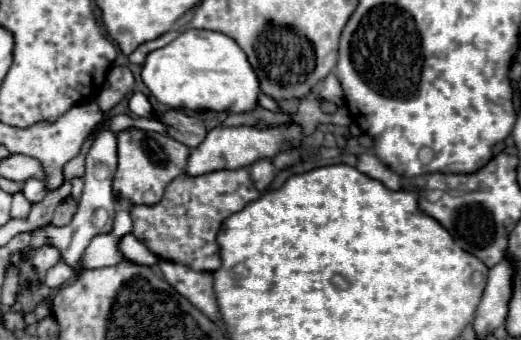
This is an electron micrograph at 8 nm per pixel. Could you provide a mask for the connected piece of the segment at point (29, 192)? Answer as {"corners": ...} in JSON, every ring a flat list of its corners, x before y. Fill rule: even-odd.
{"corners":[[28,179,24,183,24,187,22,187,22,193,24,193,24,197,30,203,38,203,44,197,44,181,40,181,40,179]]}

